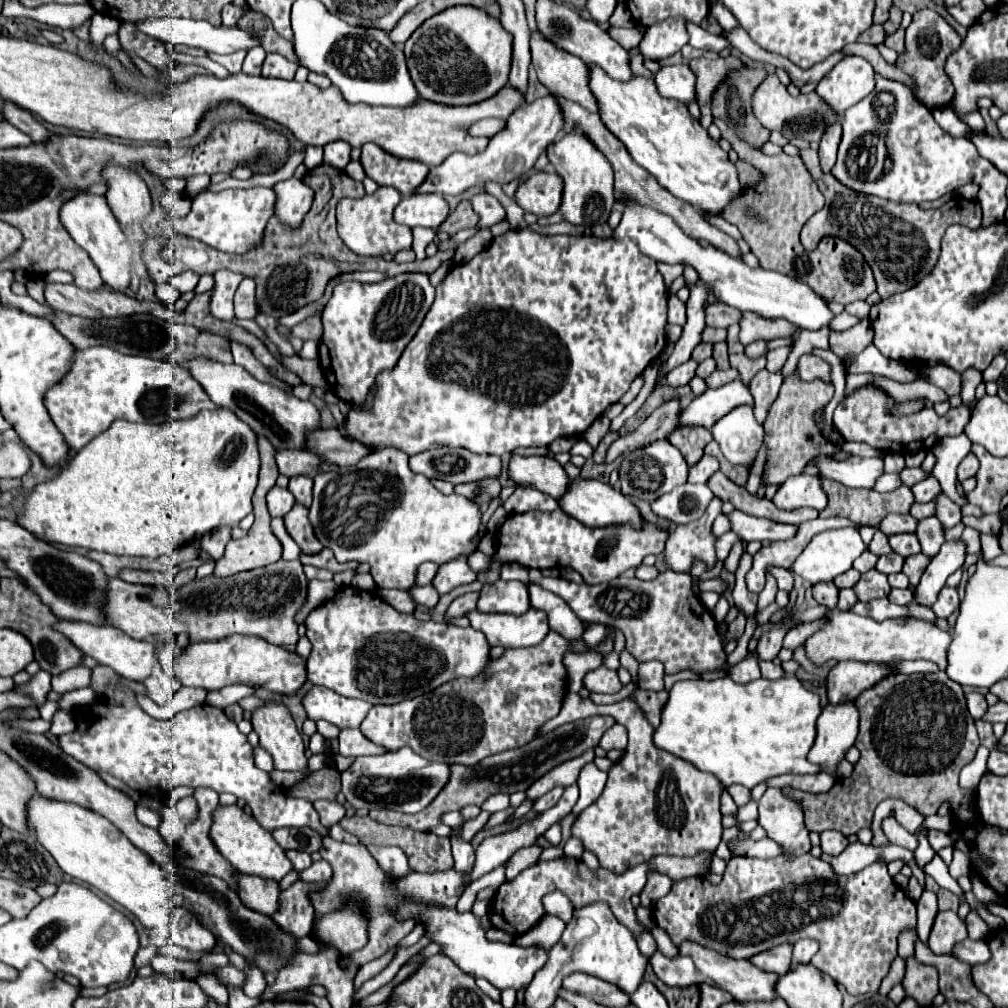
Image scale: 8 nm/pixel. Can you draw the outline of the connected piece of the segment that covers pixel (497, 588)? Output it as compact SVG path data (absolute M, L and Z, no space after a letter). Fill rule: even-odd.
M498 580L494 584L486 584L480 590L480 598L476 602L478 612L498 612L498 614L514 614L520 616L530 610L530 594L524 582L504 582Z

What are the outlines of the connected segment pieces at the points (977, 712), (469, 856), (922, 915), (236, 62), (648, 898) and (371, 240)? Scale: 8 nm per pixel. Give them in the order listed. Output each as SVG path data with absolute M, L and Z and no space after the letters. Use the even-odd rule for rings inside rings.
M970 692L966 694L966 702L968 702L968 712L972 714L974 720L982 720L986 710L988 710L988 704L986 704L986 698L978 692Z
M454 828L450 840L452 840L452 856L454 856L454 870L460 872L464 878L468 878L472 874L474 868L474 848L470 846L470 842L462 842L456 838L458 828Z
M924 890L920 900L916 902L918 906L918 926L916 926L916 932L918 932L918 938L926 944L928 942L928 936L930 936L930 928L934 924L934 918L938 914L938 896L930 890Z
M236 50L236 52L232 52L232 54L208 54L208 58L210 60L214 60L214 62L218 62L218 64L222 64L224 68L228 68L230 70L230 74L238 74L240 72L240 68L242 68L242 60L244 60L244 56L246 56L246 52L244 50Z
M648 872L646 876L646 886L644 890L640 892L640 900L642 900L642 906L644 908L652 908L654 902L668 894L668 888L670 888L672 880L666 876L666 874L660 874L660 872Z
M382 186L374 194L364 198L342 198L336 206L336 218L338 218L338 234L344 240L344 244L360 254L360 256L382 256L386 252L396 254L398 250L410 248L412 244L412 230L404 224L394 222L392 212L400 202L400 192L396 188Z

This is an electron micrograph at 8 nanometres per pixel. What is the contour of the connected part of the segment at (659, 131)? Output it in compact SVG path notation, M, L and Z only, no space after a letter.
M592 66L590 68L590 88L600 104L600 118L604 120L606 128L620 138L620 142L626 146L630 156L636 164L646 168L656 180L668 188L676 198L692 204L706 216L720 216L734 200L738 200L744 194L744 188L740 186L736 166L728 160L728 154L718 146L716 140L708 136L708 132L700 126L696 118L688 112L684 104L678 100L668 100L658 94L654 80L646 80L642 76L634 76L630 82L618 82L612 80L602 68Z

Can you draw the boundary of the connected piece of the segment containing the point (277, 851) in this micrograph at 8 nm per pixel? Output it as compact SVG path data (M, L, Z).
M218 806L212 812L212 826L210 826L210 840L214 842L216 850L238 870L244 874L256 874L264 878L282 880L284 874L292 870L292 862L286 858L284 850L276 844L272 834L264 830L252 816L248 816L240 806Z

